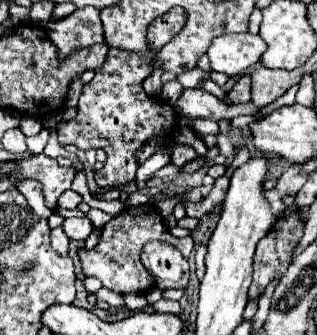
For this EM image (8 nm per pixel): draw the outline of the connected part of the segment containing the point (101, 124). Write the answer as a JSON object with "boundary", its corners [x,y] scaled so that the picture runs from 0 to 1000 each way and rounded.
{"boundary":[[[347,140],[328,194],[303,206],[297,236],[259,266],[240,355],[183,379],[189,433],[202,409],[215,427],[265,451],[309,439],[334,451],[341,475],[315,504],[315,522],[303,522],[303,546],[322,558],[385,558],[423,540],[435,504],[423,457],[442,445],[442,433],[492,403],[524,409],[549,391],[549,325],[467,290],[448,266],[448,242],[479,218],[467,182],[467,164]]]}

